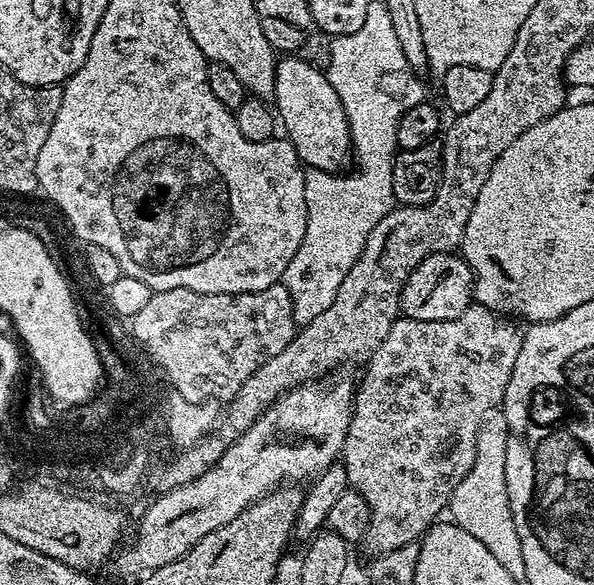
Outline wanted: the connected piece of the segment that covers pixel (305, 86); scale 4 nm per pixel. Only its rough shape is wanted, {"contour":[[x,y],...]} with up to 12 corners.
{"contour":[[296,53],[276,64],[279,126],[305,168],[354,155],[342,101]]}

